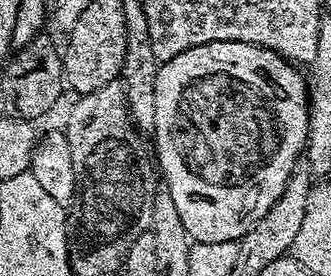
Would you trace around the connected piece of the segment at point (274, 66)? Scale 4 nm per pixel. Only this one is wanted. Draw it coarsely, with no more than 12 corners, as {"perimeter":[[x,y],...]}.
{"perimeter":[[264,46],[156,72],[153,154],[192,242],[238,242],[309,146]]}

